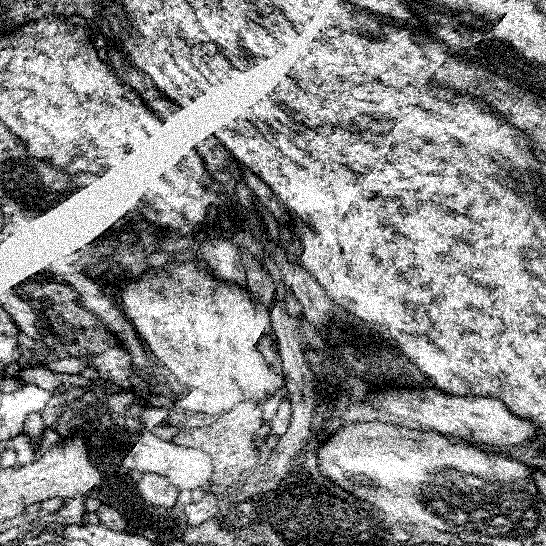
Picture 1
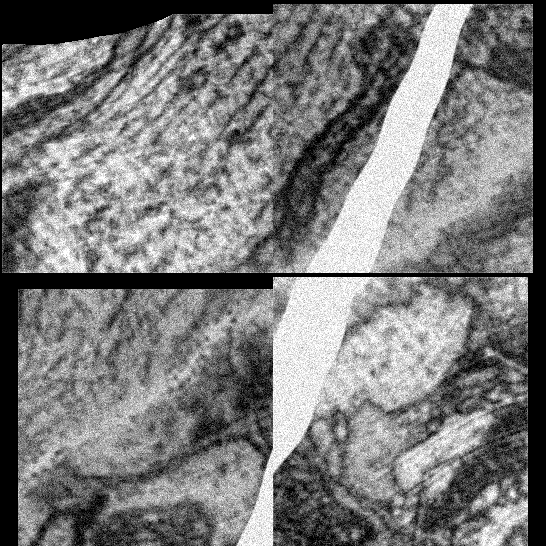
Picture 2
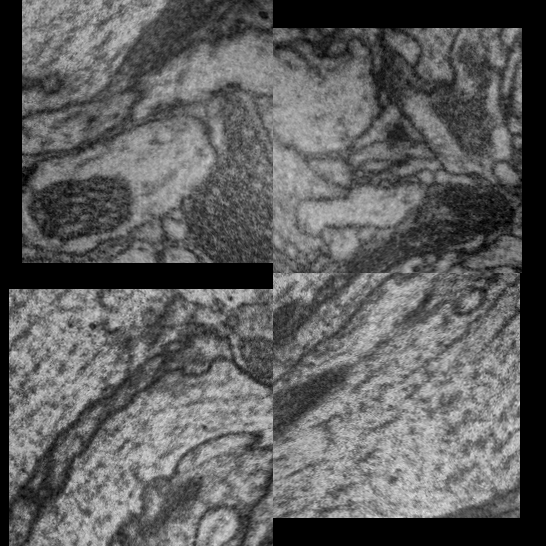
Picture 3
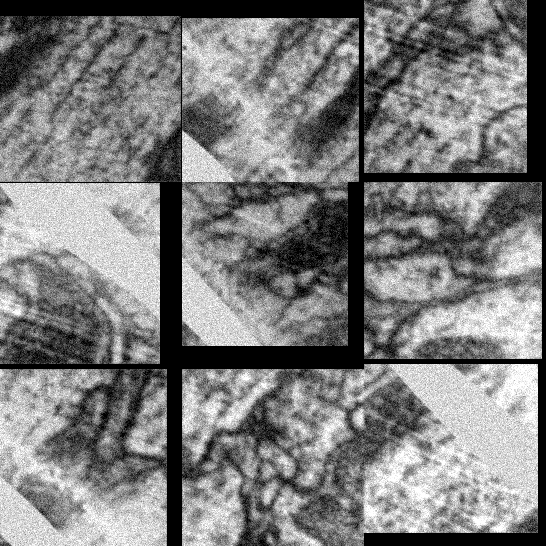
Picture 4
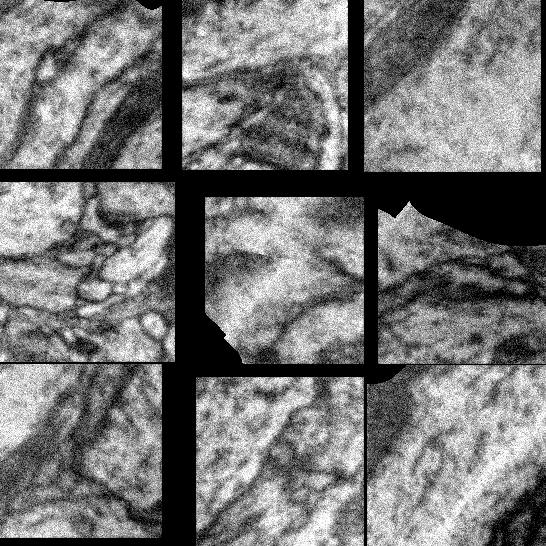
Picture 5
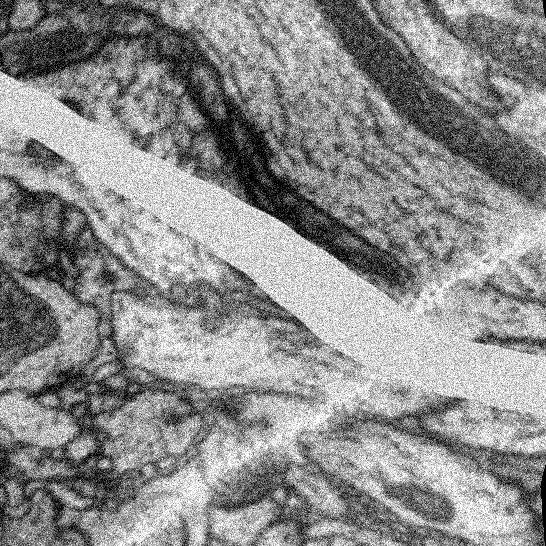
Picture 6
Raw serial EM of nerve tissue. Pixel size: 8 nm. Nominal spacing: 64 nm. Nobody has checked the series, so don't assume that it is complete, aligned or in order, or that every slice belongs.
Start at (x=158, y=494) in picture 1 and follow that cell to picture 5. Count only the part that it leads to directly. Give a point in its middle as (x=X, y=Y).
(x=96, y=292)

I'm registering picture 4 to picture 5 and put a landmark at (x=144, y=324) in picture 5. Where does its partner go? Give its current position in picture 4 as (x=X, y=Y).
(x=280, y=283)

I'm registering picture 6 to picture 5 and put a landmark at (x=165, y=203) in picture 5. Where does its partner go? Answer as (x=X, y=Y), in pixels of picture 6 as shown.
(x=13, y=382)

